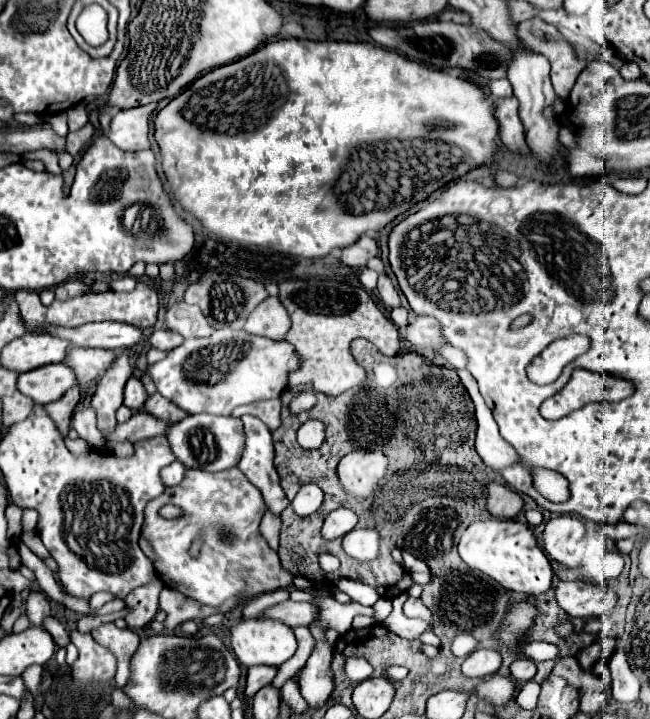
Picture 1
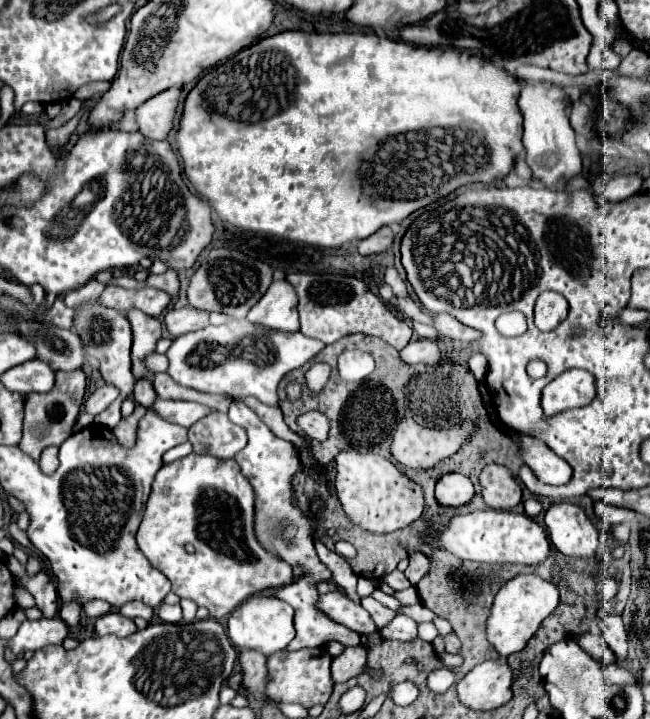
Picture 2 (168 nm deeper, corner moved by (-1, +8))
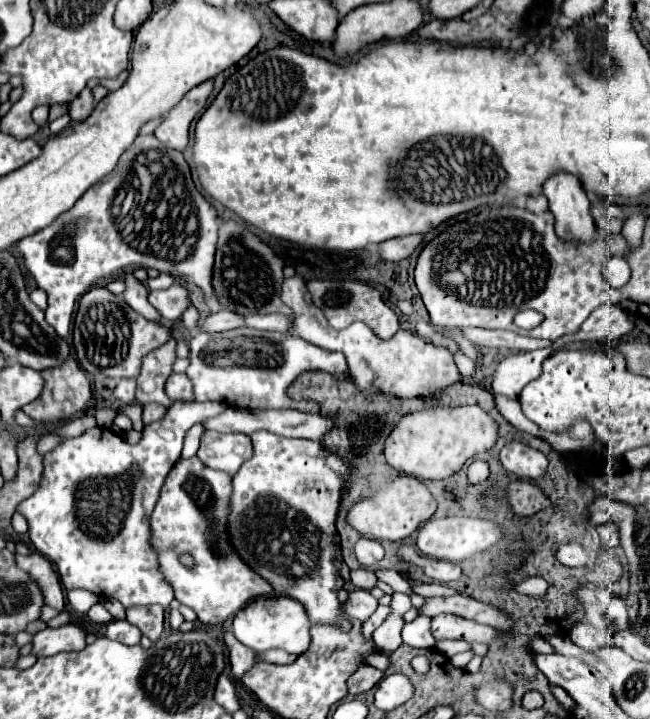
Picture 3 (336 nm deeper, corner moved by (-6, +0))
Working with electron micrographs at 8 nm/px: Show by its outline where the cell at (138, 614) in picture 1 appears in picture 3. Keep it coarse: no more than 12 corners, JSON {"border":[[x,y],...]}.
{"border":[[131,606],[127,622],[157,642],[163,632],[163,606]]}

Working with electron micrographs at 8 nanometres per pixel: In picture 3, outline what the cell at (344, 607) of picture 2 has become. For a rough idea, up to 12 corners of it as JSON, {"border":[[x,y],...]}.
{"border":[[351,590],[347,614],[365,622],[379,602],[369,590]]}

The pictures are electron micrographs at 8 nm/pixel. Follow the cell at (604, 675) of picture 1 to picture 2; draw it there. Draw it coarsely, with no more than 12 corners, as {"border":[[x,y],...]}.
{"border":[[582,634],[578,644],[596,660],[614,664],[614,652],[602,634]]}

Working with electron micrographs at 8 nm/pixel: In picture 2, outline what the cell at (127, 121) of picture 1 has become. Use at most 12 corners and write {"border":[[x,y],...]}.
{"border":[[168,88],[136,108],[138,132],[166,140],[180,88]]}

